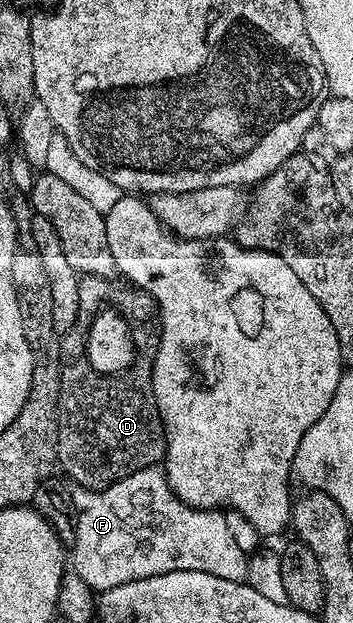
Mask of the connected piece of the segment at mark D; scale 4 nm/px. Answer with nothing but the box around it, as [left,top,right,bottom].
[57,275,167,488]

